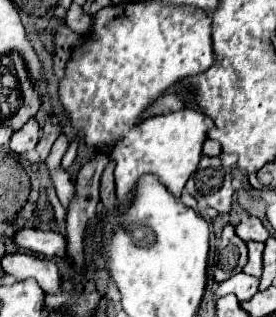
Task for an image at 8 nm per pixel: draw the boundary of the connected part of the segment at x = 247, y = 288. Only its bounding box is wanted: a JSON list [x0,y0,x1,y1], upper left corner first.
[215,273,259,301]

